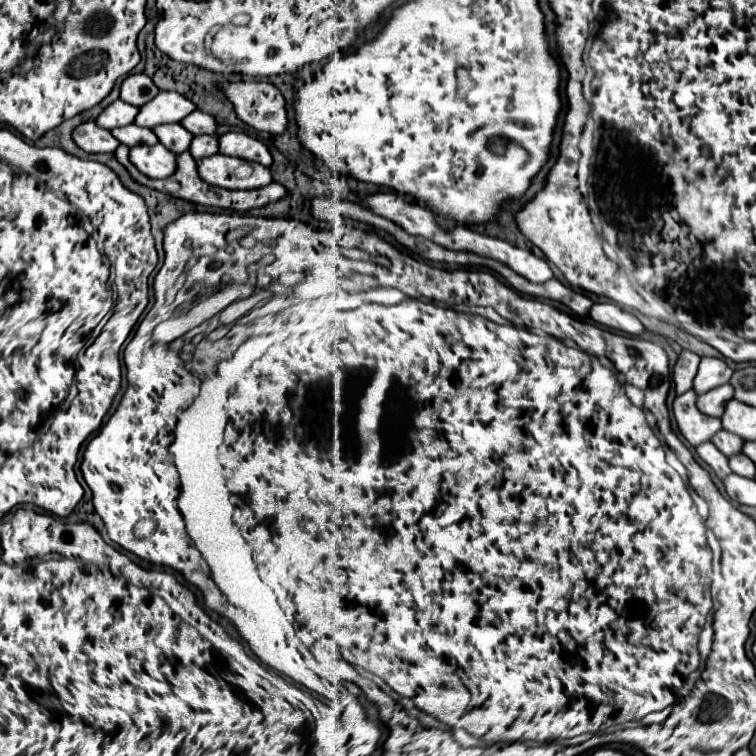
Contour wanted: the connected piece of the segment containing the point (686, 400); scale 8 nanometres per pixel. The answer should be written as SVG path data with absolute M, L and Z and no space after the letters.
M690 391L690 393L678 395L672 405L672 413L678 423L678 429L692 447L712 441L710 437L714 437L714 433L724 429L722 421L718 417L710 417L710 415L702 413L696 407L696 403L698 403L698 393Z

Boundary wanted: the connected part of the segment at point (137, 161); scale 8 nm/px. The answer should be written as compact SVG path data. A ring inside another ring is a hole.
M140 145L140 147L132 147L130 149L130 161L134 161L134 165L148 177L152 179L166 179L174 173L178 161L176 161L176 153L172 153L170 149L166 149L164 145Z

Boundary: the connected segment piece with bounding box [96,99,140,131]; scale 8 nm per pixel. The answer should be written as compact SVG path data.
M118 99L118 101L114 101L112 105L108 105L108 107L102 111L102 115L96 119L96 123L98 123L100 127L112 131L114 127L122 127L122 125L134 123L138 111L140 111L138 107L134 107L134 105L130 105L130 103L124 103L122 99Z

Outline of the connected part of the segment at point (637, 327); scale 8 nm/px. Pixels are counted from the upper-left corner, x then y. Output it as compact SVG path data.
M596 303L590 309L590 317L600 325L606 325L610 329L616 329L628 335L640 335L644 331L644 325L638 321L638 317L620 309L616 303Z

